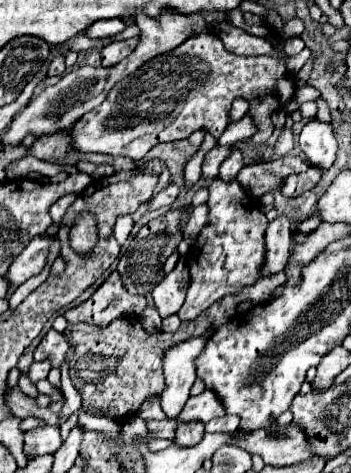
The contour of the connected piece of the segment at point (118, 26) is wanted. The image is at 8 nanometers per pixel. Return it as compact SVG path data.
M113 18L113 20L97 20L87 28L87 36L89 38L103 38L103 36L111 36L111 34L119 34L127 28L125 20Z

